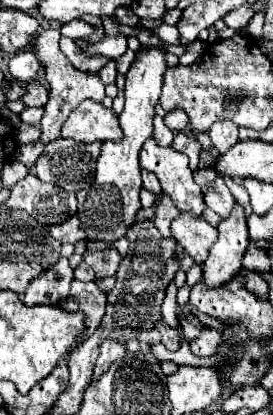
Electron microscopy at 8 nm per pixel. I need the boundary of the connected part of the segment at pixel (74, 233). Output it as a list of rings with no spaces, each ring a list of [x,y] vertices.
[[[77,216],[69,218],[67,224],[53,226],[53,228],[49,228],[49,230],[51,230],[53,238],[55,238],[55,240],[61,240],[61,242],[71,242],[71,244],[75,244],[75,242],[79,242],[79,240],[85,240],[85,242],[87,242],[85,232],[81,232],[81,220],[79,220]]]

